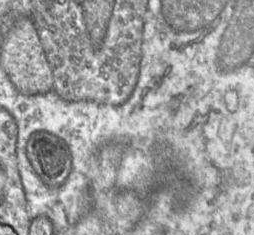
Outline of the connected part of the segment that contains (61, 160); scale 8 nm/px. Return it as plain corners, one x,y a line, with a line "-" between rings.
35,133
28,144
28,155
36,173
50,187
60,187
72,170
69,146
51,133

